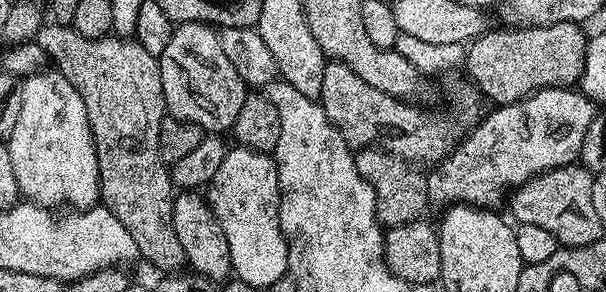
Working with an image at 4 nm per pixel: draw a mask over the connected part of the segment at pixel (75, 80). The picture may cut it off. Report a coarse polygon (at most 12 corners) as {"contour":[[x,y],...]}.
{"contour":[[45,23],[86,103],[100,201],[164,275],[186,262],[160,157],[160,62]]}

